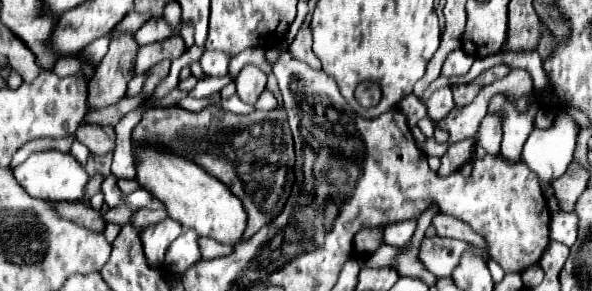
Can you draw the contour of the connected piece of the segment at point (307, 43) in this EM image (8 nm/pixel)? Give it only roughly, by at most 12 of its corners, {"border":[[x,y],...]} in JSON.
{"border":[[301,28],[289,46],[293,58],[321,70],[319,58],[311,50],[309,28]]}

